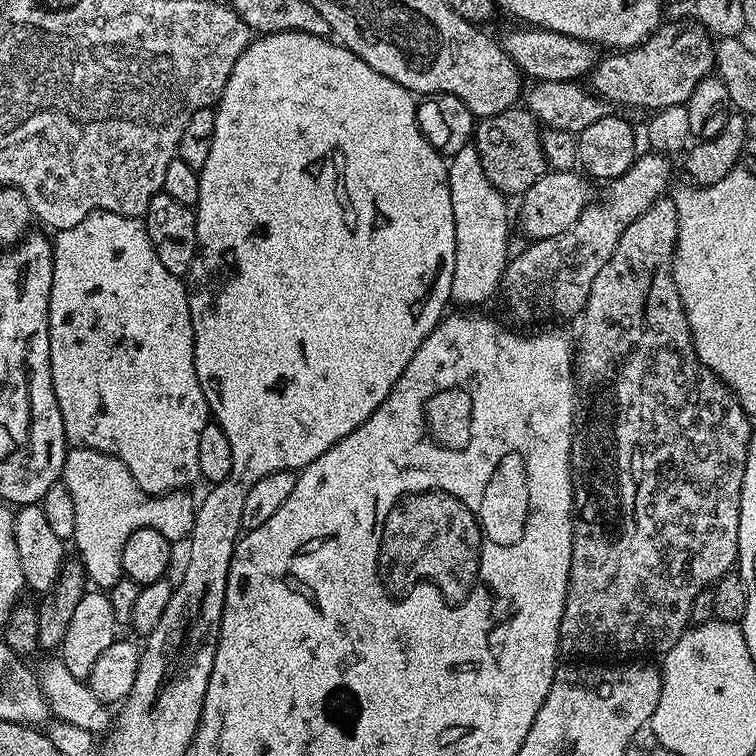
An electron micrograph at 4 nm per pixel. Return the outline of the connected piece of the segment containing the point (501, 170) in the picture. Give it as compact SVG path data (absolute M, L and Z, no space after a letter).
M524 106L507 108L502 110L502 114L485 116L475 125L474 145L486 178L505 197L519 197L526 190L530 190L530 186L534 186L534 182L549 171L540 145L541 131L540 121Z

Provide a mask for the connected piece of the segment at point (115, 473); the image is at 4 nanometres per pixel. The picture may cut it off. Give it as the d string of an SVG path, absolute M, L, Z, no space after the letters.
M79 446L69 447L64 459L62 483L70 492L74 502L75 525L72 540L76 544L75 555L83 564L89 581L97 589L113 588L122 578L122 550L126 550L126 538L134 534L134 530L149 528L158 530L169 542L187 541L192 535L192 523L196 517L196 504L187 495L187 491L170 492L166 496L148 496L134 482L130 470L118 458L102 454L98 450L90 450Z

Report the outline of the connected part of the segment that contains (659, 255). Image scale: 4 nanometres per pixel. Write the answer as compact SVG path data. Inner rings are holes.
M661 198L654 202L654 206L650 206L650 210L646 210L646 214L642 214L638 218L634 218L634 222L630 222L630 226L626 226L626 230L622 234L622 238L618 238L618 246L614 246L614 254L610 258L610 262L606 262L606 266L602 266L602 270L598 270L598 278L594 278L594 286L590 286L590 294L586 306L582 309L582 317L584 316L584 325L580 328L580 344L578 340L578 388L581 393L588 395L588 417L584 420L584 425L577 427L574 432L572 441L572 471L574 473L574 527L572 529L572 557L570 558L570 578L568 579L568 589L566 590L566 602L564 603L564 613L562 614L562 622L560 623L560 651L572 658L636 658L639 652L657 652L663 654L669 652L674 646L674 642L678 642L678 638L682 638L682 634L689 627L689 616L691 607L694 605L694 600L697 598L700 591L704 588L712 588L717 580L724 577L727 572L733 571L737 567L740 551L738 550L738 514L740 513L740 499L742 498L742 478L746 470L746 454L748 453L748 443L754 435L752 428L753 421L750 419L748 411L741 406L738 398L728 385L722 383L715 374L706 367L698 358L696 347L692 341L692 331L688 325L688 319L684 313L682 306L682 298L678 294L678 286L672 281L672 258L676 254L676 239L678 238L678 214L676 207L671 198Z

